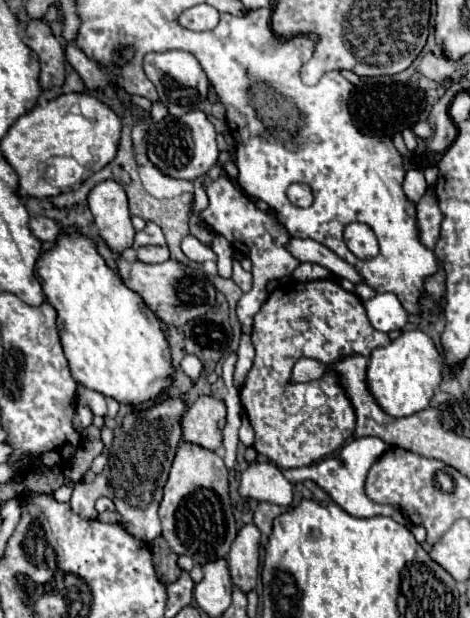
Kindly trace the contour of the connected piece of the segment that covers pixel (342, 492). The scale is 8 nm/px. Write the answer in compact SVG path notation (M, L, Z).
M365 436L365 438L353 438L349 444L345 444L339 454L333 454L329 458L325 458L323 462L315 462L311 466L305 466L305 468L293 468L293 470L283 470L283 474L295 482L295 480L313 480L317 486L321 486L333 502L337 502L345 512L357 516L357 518L371 518L371 516L391 516L395 518L397 522L405 524L409 529L413 524L407 520L407 516L403 514L401 506L395 506L395 504L389 504L389 506L379 506L375 502L371 502L365 494L365 476L367 476L367 470L371 468L371 464L387 450L389 446L385 442L381 442L379 438L371 438L371 436Z

